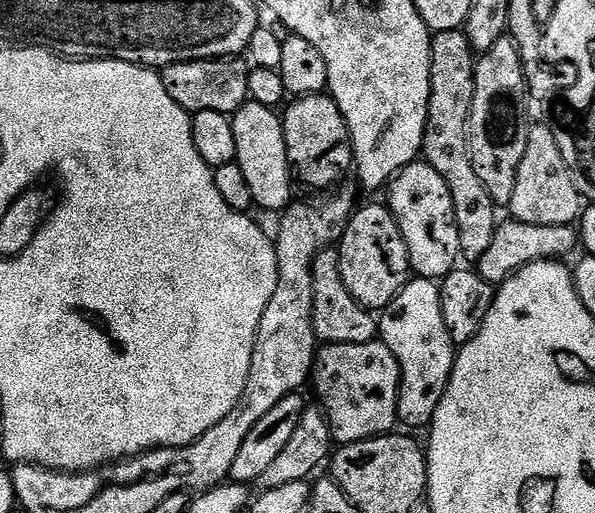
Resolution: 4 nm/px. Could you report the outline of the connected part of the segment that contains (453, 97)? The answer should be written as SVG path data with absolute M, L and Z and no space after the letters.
M465 30L439 31L430 40L430 100L426 132L422 142L421 158L448 185L452 193L452 209L460 237L460 255L463 260L477 261L492 245L500 222L499 208L492 201L488 189L476 177L470 160L470 114L474 100L474 65L476 52L468 41Z

